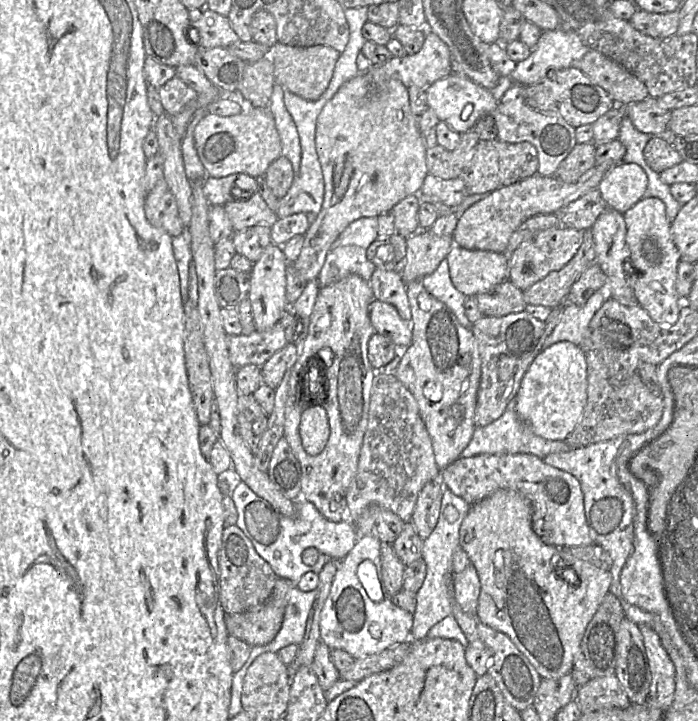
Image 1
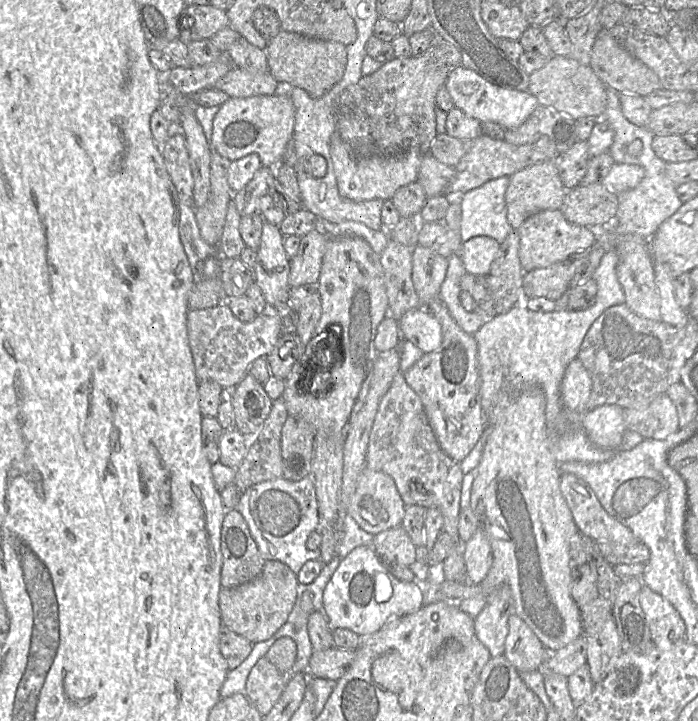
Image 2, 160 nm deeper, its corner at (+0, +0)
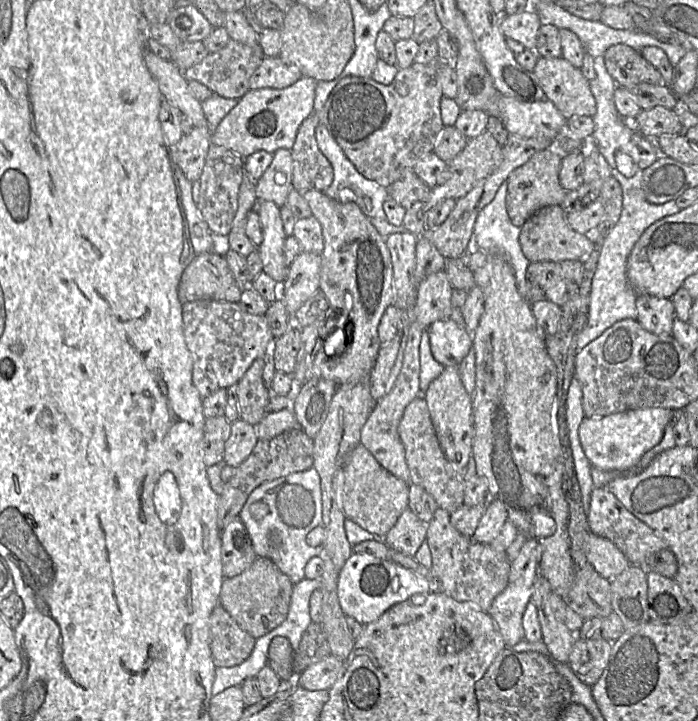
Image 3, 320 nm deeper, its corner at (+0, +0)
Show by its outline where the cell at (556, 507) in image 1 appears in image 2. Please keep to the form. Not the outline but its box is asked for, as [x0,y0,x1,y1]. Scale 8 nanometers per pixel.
[560,473,639,545]

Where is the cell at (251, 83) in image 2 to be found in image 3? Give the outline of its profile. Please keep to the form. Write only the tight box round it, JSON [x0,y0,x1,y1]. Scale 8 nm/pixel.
[250,56,303,89]

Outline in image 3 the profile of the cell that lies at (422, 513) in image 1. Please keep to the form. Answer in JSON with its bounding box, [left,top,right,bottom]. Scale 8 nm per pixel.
[425,508,511,612]

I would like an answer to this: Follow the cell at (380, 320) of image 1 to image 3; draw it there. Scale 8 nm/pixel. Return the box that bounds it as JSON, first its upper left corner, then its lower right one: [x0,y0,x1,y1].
[424,319,473,367]

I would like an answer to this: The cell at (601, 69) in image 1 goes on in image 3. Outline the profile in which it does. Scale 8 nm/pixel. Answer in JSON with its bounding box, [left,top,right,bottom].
[603,45,662,87]

